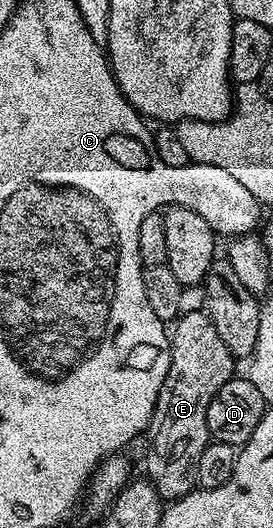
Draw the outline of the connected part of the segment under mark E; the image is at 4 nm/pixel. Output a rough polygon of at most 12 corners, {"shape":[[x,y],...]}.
{"shape":[[207,311],[177,316],[146,476],[197,487],[210,398],[237,375]]}

